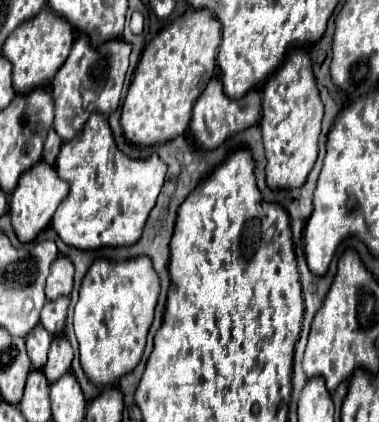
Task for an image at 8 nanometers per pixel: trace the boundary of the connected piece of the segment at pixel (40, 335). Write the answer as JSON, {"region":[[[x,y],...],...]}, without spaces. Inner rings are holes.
{"region":[[[39,324],[25,336],[25,340],[27,340],[27,352],[29,352],[33,368],[43,368],[47,362],[47,354],[49,354],[51,334]]]}

